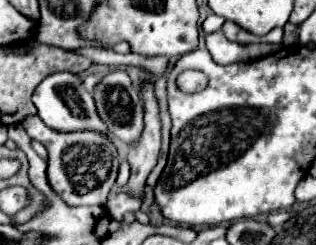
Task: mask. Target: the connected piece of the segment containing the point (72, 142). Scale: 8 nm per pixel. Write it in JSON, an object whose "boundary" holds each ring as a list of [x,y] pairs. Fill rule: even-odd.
{"boundary":[[[38,116],[24,118],[22,126],[32,140],[38,140],[48,150],[48,182],[70,206],[104,206],[110,188],[118,176],[118,154],[108,134],[96,134],[92,130],[56,132],[48,128]]]}

